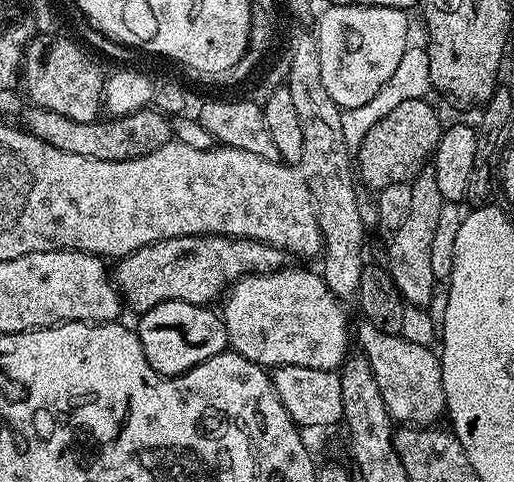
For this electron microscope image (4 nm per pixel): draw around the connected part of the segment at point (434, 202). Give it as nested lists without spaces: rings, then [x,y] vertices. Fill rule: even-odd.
[[[432,168],[419,172],[419,176],[409,183],[411,188],[411,209],[407,220],[399,224],[397,230],[392,231],[389,242],[389,262],[387,269],[391,280],[395,280],[395,288],[399,288],[402,298],[411,306],[428,307],[435,279],[431,272],[431,240],[438,227],[439,212],[446,203],[443,192],[439,192],[439,184],[435,180]]]

